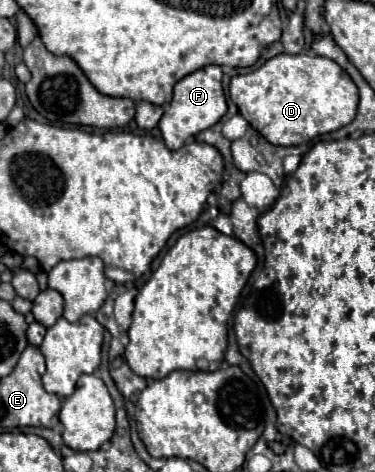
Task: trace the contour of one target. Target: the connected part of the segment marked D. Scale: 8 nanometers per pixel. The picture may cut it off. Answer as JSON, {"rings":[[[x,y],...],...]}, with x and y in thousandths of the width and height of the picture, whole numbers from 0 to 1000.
{"rings":[[[741,114],[688,148],[613,169],[613,208],[656,258],[731,309],[795,309],[891,280],[944,254],[955,186],[880,123],[832,114]]]}

